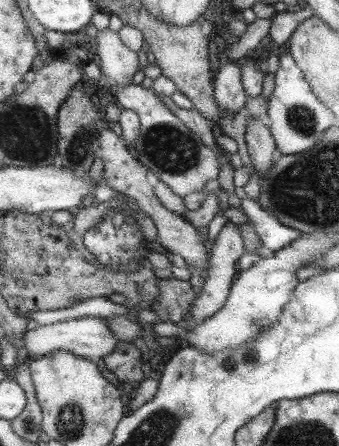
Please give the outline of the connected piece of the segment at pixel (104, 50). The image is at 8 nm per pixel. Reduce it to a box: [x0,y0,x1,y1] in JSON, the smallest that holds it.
[95,28,138,89]

